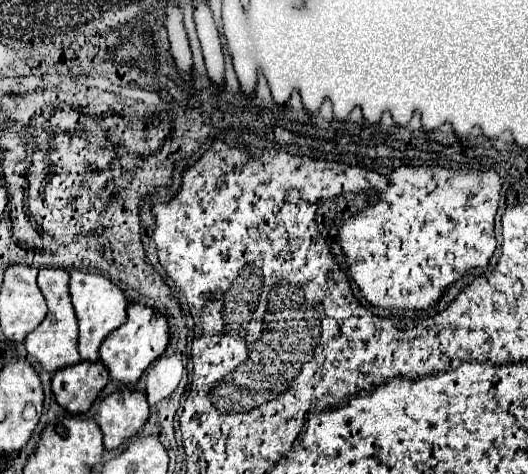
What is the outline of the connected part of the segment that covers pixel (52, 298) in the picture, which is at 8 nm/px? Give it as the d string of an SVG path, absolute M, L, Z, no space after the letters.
M39 269L37 283L39 283L41 293L45 295L49 313L43 319L43 323L25 337L25 349L31 357L35 357L43 365L45 371L55 373L63 367L81 363L81 357L77 353L77 319L71 307L71 295L67 287L69 273L65 269Z

